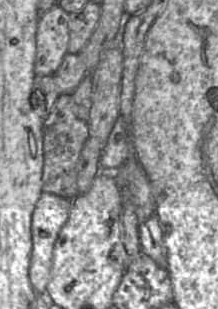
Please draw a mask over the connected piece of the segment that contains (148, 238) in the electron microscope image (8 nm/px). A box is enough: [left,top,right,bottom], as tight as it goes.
[139,215,168,270]

